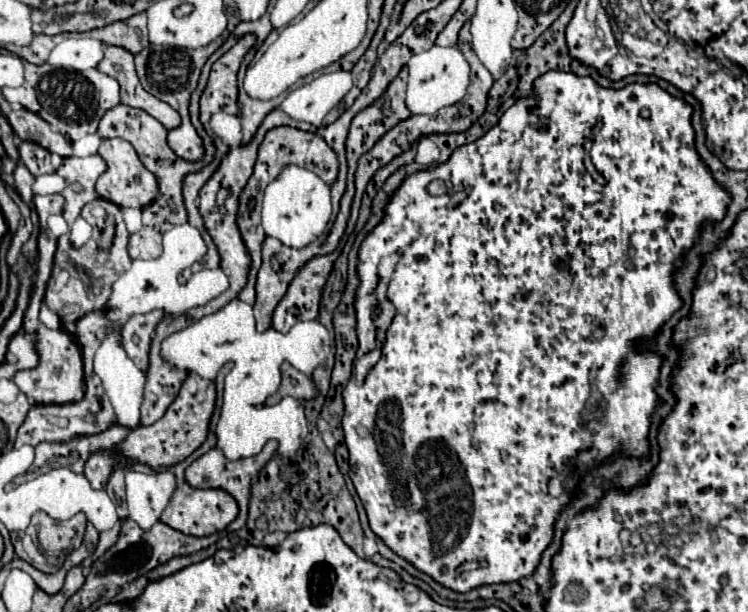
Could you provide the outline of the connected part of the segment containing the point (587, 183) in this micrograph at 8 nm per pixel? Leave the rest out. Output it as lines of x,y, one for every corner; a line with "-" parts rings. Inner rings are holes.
548,70
546,74
538,76
534,80
534,86
532,86
532,92
524,98
518,98
514,102
514,106
510,106
502,118
498,120
496,126
492,126
482,138
474,140
472,144
464,144
464,146
458,146
450,158
444,162
444,164
438,164
436,168
430,168
430,170
420,170
420,172
414,172
410,176
404,178
404,182
398,186
398,190
390,196
390,200
386,202
386,208
384,208
384,218
382,222
362,240
360,244
360,250
358,250
358,276
360,276
360,286
356,288
356,298
354,298
354,306
358,308
356,312
356,328
358,328
358,338
360,338
360,348
358,348
358,356
366,354
368,350
372,350
374,346
374,338
376,338
376,328
372,324
372,316
374,316
374,294
372,290
376,288
378,284
378,264
384,256
390,256
390,254
398,254
398,262
396,262
396,268
392,272
392,278
390,278
390,284
388,284
388,290
386,290
386,298
394,304
396,308
396,316
392,318
392,324
388,326
386,330
386,340
382,344
382,358
370,368
370,372
366,374
362,386
356,384
354,378
350,378
348,386
344,388
342,392
342,398
344,398
344,416
342,416
342,428
344,428
344,442
346,442
346,448
350,452
350,478
354,482
354,488
366,508
366,514
368,514
368,522
370,522
370,528
372,532
392,550
396,552
398,556
406,558
408,562
412,562
418,570
426,572
428,576
432,576
436,582
444,584
446,588
452,588
456,592
468,592
476,586
482,586
482,584
506,584
506,582
514,582
514,580
520,580
520,578
526,578
526,576
532,576
536,566
540,564
540,558
542,558
542,552
550,546
552,538
554,538
554,522
556,518
570,506
572,502
572,496
570,494
564,494
564,496
552,496
548,492
548,484
552,478
556,478
558,474
580,474
582,468
586,466
592,466
602,460
612,460
612,456
620,454
620,456
626,456
626,458
648,458
650,456
650,442
648,442
648,430
650,430
650,418
654,414
654,408
658,406
658,394
656,394
656,386
658,386
658,376
660,376
660,366
662,366
662,356
656,354
656,352
642,352
636,344
638,342
652,342
656,338
656,334
660,332
662,324
666,324
670,320
670,316
684,304
682,298
678,296
676,288
674,288
674,270
682,264
682,258
686,256
686,252
700,240
700,232
708,226
712,226
714,222
720,222
724,216
726,216
726,210
728,210
728,204
732,202
732,196
730,192
718,184
710,172
710,168
704,164
704,160
698,156
696,152
696,146
694,146
694,138
696,138
696,132
692,128
692,106
682,100
682,98
674,98
670,96
666,90
662,90
658,84
628,84
624,88
602,88
594,78
590,76
576,76
574,72
558,72
558,70
-
434,180
442,180
444,184
448,184
448,190
444,194
430,194
428,192
428,186
434,182
-
560,260
570,260
568,268
565,262
561,262
556,268
556,264
-
596,326
602,326
594,331
594,340
590,334
592,334
592,328
-
434,442
440,442
440,454
436,454
434,458
422,458
422,454
418,454
418,448
426,448
428,444
434,444

